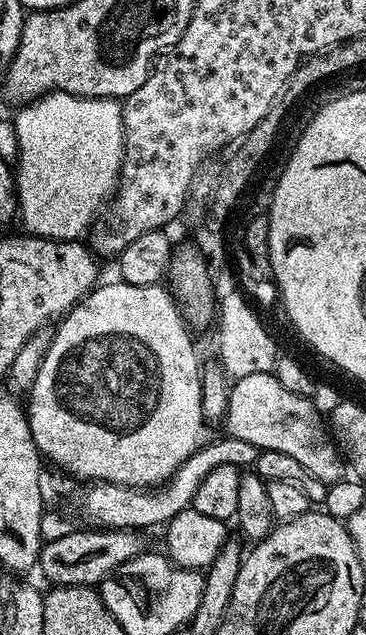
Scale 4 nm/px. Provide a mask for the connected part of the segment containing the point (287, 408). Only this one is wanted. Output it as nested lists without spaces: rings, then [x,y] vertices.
[[[251,373],[237,378],[229,387],[227,412],[224,417],[227,435],[231,438],[244,440],[261,450],[283,452],[302,464],[312,476],[329,486],[343,479],[343,461],[336,443],[331,439],[323,413],[322,416],[315,404],[307,395],[290,392],[277,380],[275,373]]]

